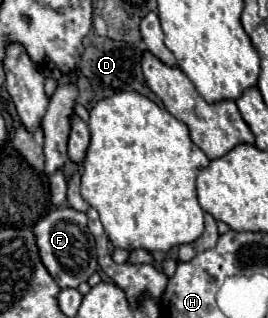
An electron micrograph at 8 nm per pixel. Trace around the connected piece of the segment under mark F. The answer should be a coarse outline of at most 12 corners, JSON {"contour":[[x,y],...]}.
{"contour":[[59,207],[35,227],[41,261],[59,287],[97,267],[87,215]]}

